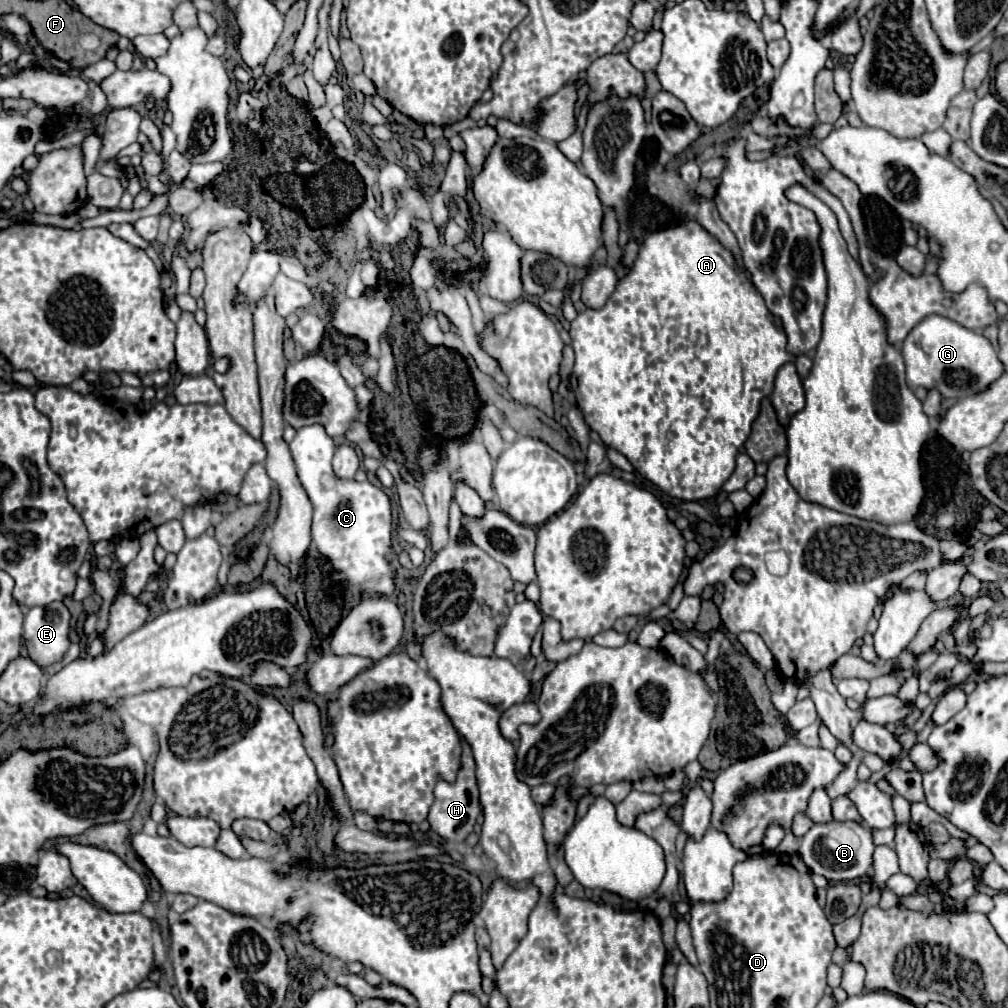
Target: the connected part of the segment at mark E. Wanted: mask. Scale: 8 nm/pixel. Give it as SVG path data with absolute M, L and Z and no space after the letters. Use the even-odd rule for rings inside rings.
M63 602L35 606L27 612L23 640L29 658L39 666L59 662L69 648L69 610Z

